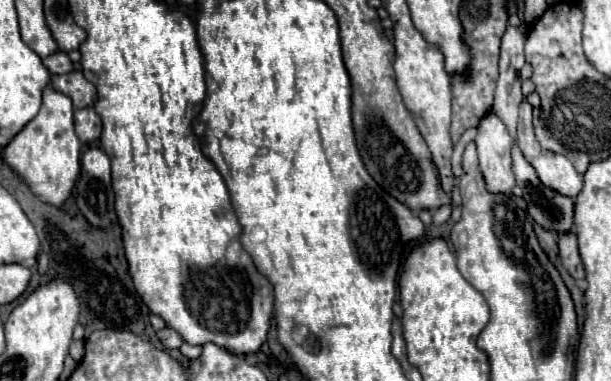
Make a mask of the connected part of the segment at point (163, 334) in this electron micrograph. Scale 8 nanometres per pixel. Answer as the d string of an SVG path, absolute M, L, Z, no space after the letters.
M161 328L161 330L157 330L157 338L161 340L161 344L165 346L165 348L179 348L181 344L183 344L183 340L181 340L181 336L173 330L173 328Z

